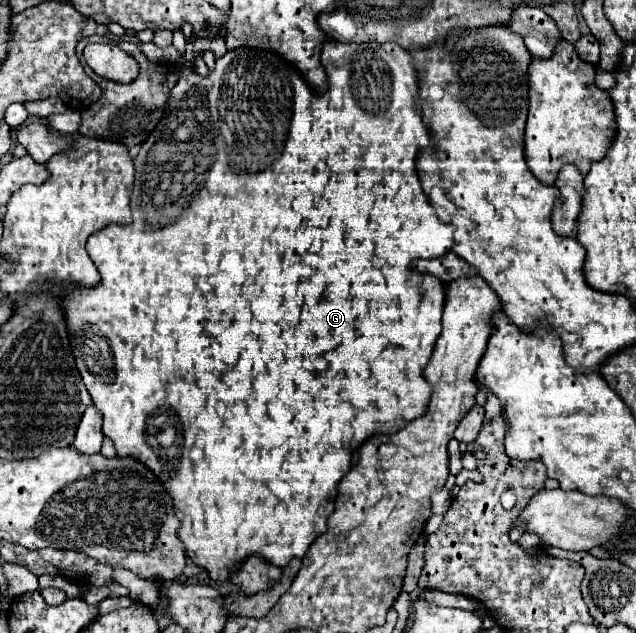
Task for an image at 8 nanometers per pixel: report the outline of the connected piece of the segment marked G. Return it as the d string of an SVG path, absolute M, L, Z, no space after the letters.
M335 41L335 43L327 43L323 47L321 61L327 71L329 91L323 95L315 95L313 89L299 75L299 71L295 71L289 63L285 63L283 59L275 57L275 53L269 53L269 51L259 51L259 49L227 51L225 57L217 59L215 71L211 71L207 79L203 79L189 61L179 59L177 63L179 63L179 67L183 67L183 79L179 79L179 83L171 91L171 103L167 103L167 107L169 107L167 115L163 115L163 123L159 123L159 127L155 127L155 131L149 135L147 143L141 145L141 151L135 157L135 185L133 185L133 195L131 195L133 221L129 225L109 225L103 231L97 231L87 241L87 253L101 275L101 283L93 289L79 289L79 287L67 289L65 297L63 297L63 309L65 309L71 349L77 359L77 369L81 373L81 379L93 399L93 405L103 415L103 435L107 435L115 443L119 457L139 459L149 471L153 471L153 475L157 479L161 479L163 487L167 489L167 493L173 499L173 511L181 521L181 525L177 529L177 537L183 543L185 555L197 567L207 569L207 573L215 581L229 579L231 569L233 567L237 569L251 555L259 555L261 559L267 559L267 563L279 565L279 567L285 567L293 557L301 559L307 553L309 545L315 541L315 537L319 537L327 531L325 517L333 513L335 499L339 497L337 485L351 469L351 453L355 449L359 449L367 439L371 439L375 435L395 433L403 425L407 425L411 419L425 415L429 399L431 399L431 385L425 381L423 369L425 369L425 365L433 353L433 345L441 333L441 313L443 313L443 305L445 305L445 291L443 291L443 285L439 283L439 279L435 279L433 275L427 275L427 273L415 273L409 269L409 265L413 259L441 257L447 251L451 251L453 227L443 223L435 215L435 209L427 201L427 195L423 193L423 187L421 187L421 181L419 181L419 175L415 169L419 149L431 145L429 131L427 131L425 123L421 121L421 99L419 99L419 87L417 87L417 71L411 63L411 55L395 43L357 45L357 43L337 43Z

